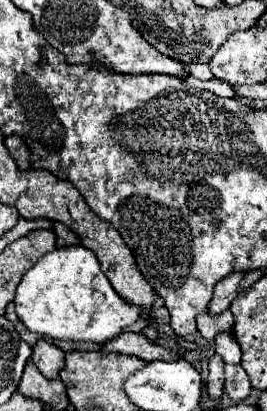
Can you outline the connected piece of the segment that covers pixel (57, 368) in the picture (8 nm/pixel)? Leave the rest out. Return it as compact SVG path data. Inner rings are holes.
M37 340L37 344L33 346L33 356L31 356L33 364L39 368L39 372L45 376L45 378L57 378L59 372L63 370L65 366L65 352L47 342L47 340Z

